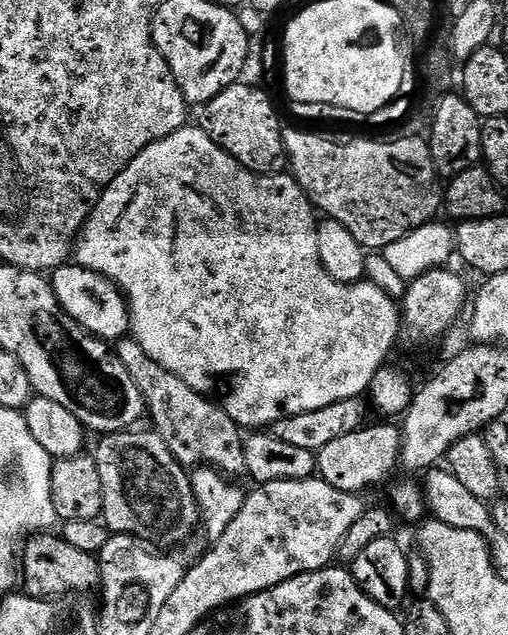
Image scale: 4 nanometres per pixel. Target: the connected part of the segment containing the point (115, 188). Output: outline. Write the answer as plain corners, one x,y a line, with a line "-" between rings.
187,126
179,130
179,132
174,132
171,136
166,136
162,140
156,140
153,144
149,144
148,147
106,187
106,193
98,199
97,208
95,208
90,219
86,221
86,227
82,229
76,241
76,260
83,268
92,270
96,274
100,274
104,278
111,280
111,282
120,289
123,296
126,297
126,303
130,306
130,332
132,333
133,340
144,348
144,352
148,354
148,358
152,358
153,362
158,362
160,366
166,368
166,370
178,376
178,378
183,379
192,390
200,393
200,395
209,397
210,400
222,407
223,410
233,418
235,423
243,429
254,428
250,430
264,430
269,426
279,424
281,420
289,420
290,417
296,414
308,414
312,410
324,410
324,406
332,406
332,402
359,399
359,397
369,389
375,374
389,361
386,359
389,358
390,351
393,350
394,343
397,342
398,336
400,340
402,313
397,299
393,300
380,285
369,284
369,279
363,278
359,280
357,284
341,284
340,282
336,282
336,278
332,278
332,274
328,274
328,270
324,270
324,266
320,262
320,250
316,250
318,222
319,217
316,215
314,205
310,202
310,197
307,196
305,190
299,186
293,175
279,174
277,176
257,176
255,172
250,172
244,166
240,166
240,162
233,160
216,142
212,142
212,138
208,138
208,134
204,134
204,130
200,126

